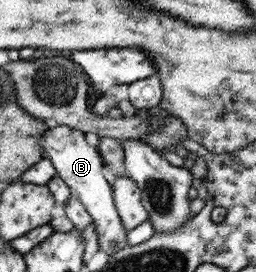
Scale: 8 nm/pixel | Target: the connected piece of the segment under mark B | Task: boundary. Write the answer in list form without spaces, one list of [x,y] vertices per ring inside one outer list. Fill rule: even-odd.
[[[58,124],[54,128],[44,130],[38,143],[44,149],[46,157],[52,161],[58,176],[64,180],[74,196],[84,204],[84,208],[90,213],[96,225],[100,250],[113,256],[121,248],[126,247],[128,232],[124,229],[116,210],[111,184],[102,174],[104,164],[97,148],[88,144],[83,132],[64,124]]]

